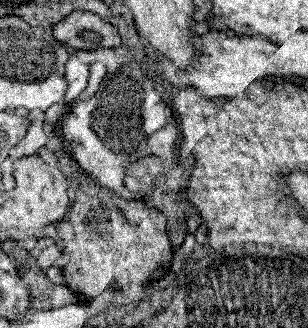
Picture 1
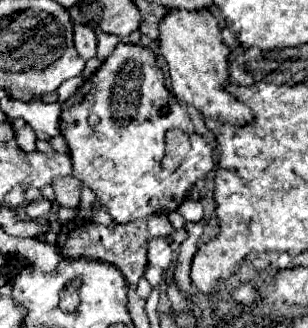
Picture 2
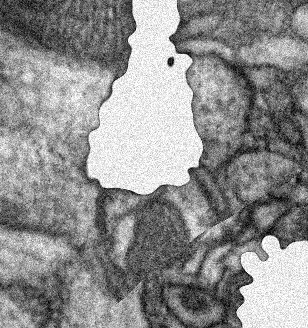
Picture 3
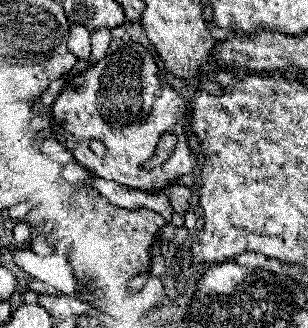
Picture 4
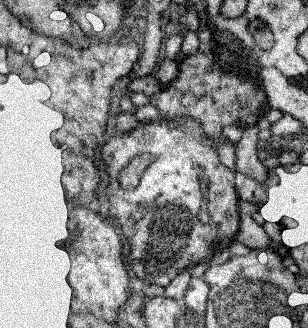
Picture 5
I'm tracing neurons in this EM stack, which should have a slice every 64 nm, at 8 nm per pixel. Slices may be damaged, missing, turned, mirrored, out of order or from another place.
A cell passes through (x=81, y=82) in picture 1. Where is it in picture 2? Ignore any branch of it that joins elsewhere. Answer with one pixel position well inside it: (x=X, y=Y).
(x=85, y=40)

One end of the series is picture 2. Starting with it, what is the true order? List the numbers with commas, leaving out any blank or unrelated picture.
2, 5, 4, 3, 1

